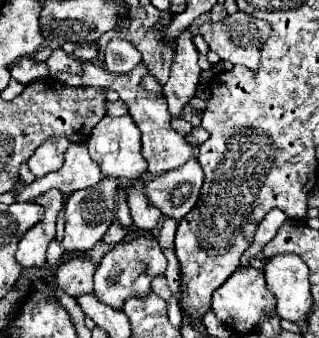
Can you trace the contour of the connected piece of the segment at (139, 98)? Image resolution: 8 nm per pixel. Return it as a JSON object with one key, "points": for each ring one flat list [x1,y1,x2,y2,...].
{"points":[[83,63,81,65,83,71,79,75,73,75,73,73,59,73,57,79,67,85,67,87,107,87,111,91,117,91,119,97,129,105,129,111,131,111,131,117,133,121,137,123,137,127,141,129,141,135,143,135,143,157,149,165,149,173,153,177,159,177,171,169,177,169,181,165,185,165,189,161,189,157,193,157,193,149,191,145,177,133,171,129,171,115,167,111,167,101,161,93,151,93,147,91,141,81,143,77,149,73,147,67,143,63,139,63,131,73,125,73,125,75,115,75,115,73,109,73,107,69,103,69,103,65,99,63]]}

